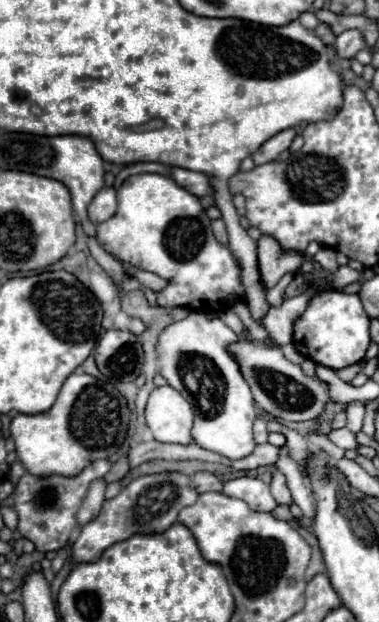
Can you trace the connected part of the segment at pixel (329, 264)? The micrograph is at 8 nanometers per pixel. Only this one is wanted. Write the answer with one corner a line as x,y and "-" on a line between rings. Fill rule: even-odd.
320,247
320,251
314,255
314,259
326,269
326,273
336,273
338,271
338,261
336,261
336,251
332,247

